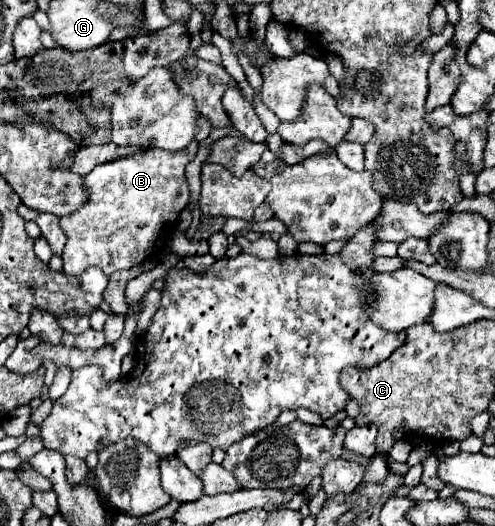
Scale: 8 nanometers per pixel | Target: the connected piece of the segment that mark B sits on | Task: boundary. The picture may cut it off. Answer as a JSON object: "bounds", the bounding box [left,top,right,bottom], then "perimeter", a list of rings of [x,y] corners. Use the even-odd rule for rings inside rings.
{"bounds":[59,142,197,276],"perimeter":[[[191,142],[181,152],[141,150],[133,156],[95,166],[83,178],[87,200],[69,216],[59,218],[59,226],[67,236],[63,272],[79,276],[89,266],[97,266],[105,276],[111,276],[159,254],[165,248],[167,226],[173,224],[175,230],[181,210],[189,204],[191,192],[185,166],[195,158],[197,146],[197,142]]]}

